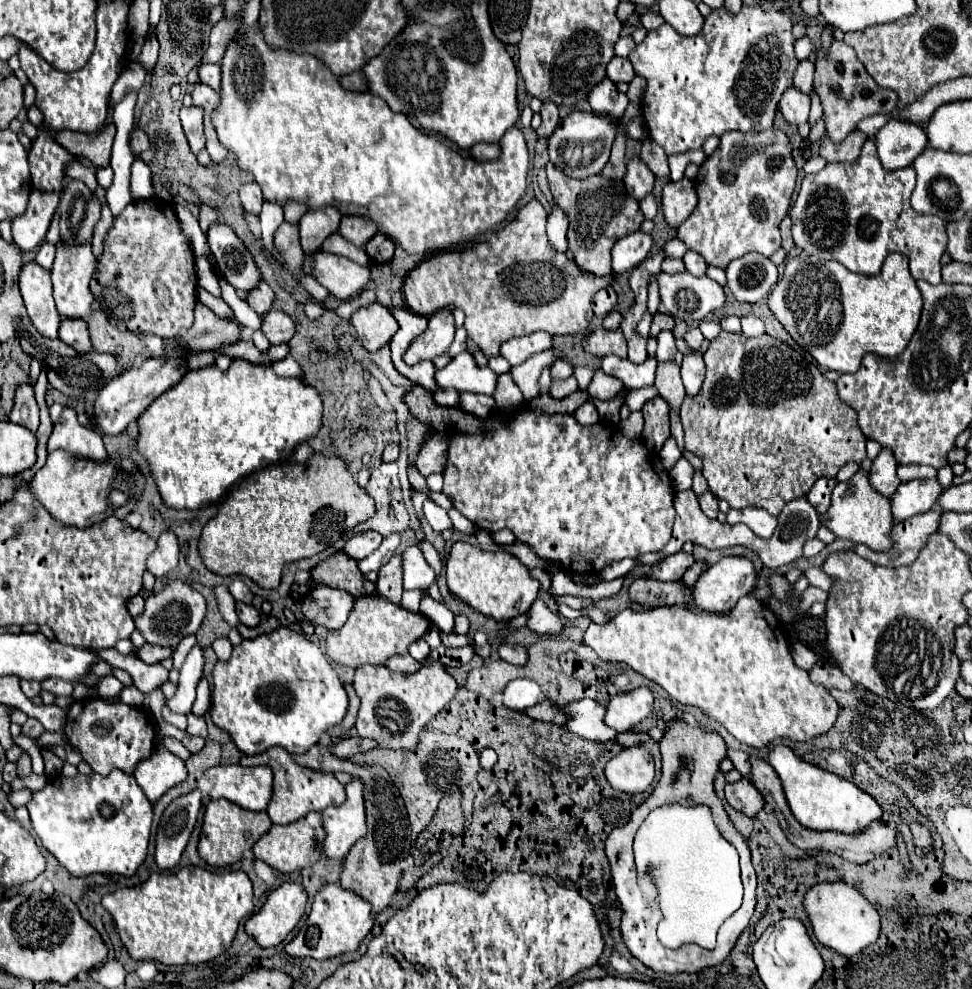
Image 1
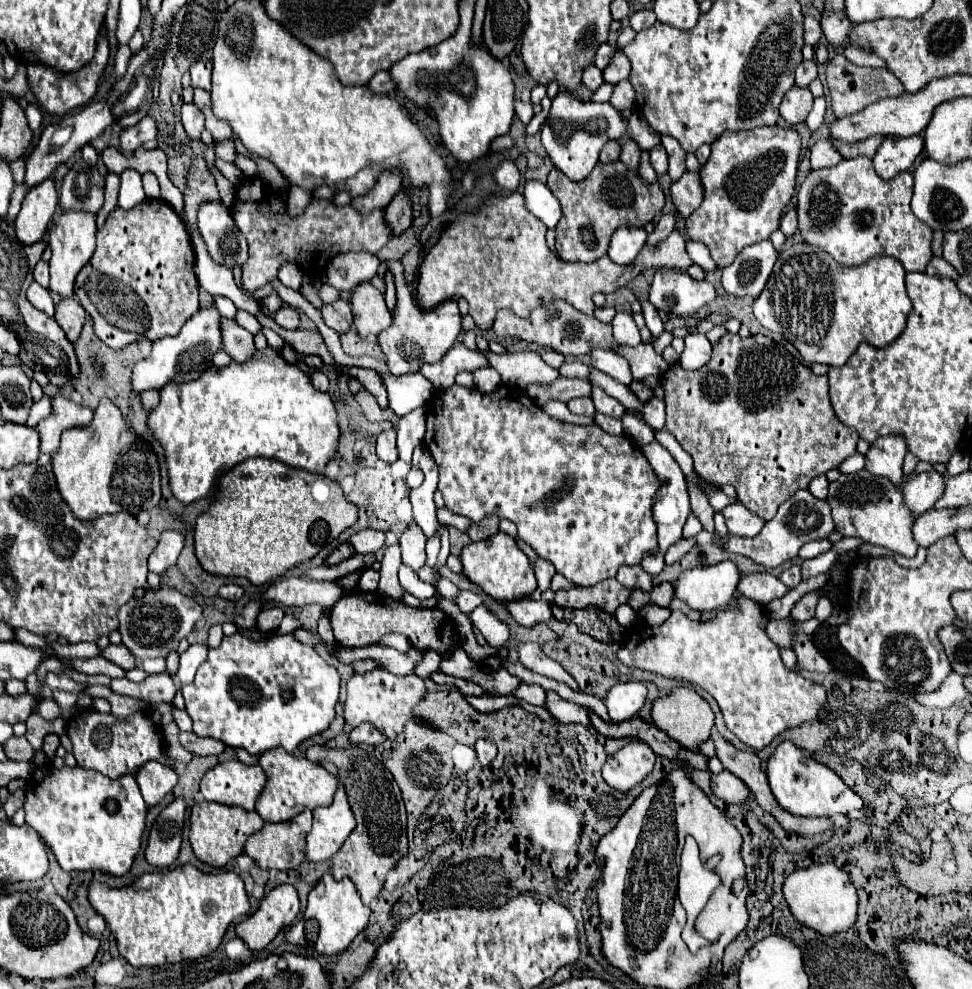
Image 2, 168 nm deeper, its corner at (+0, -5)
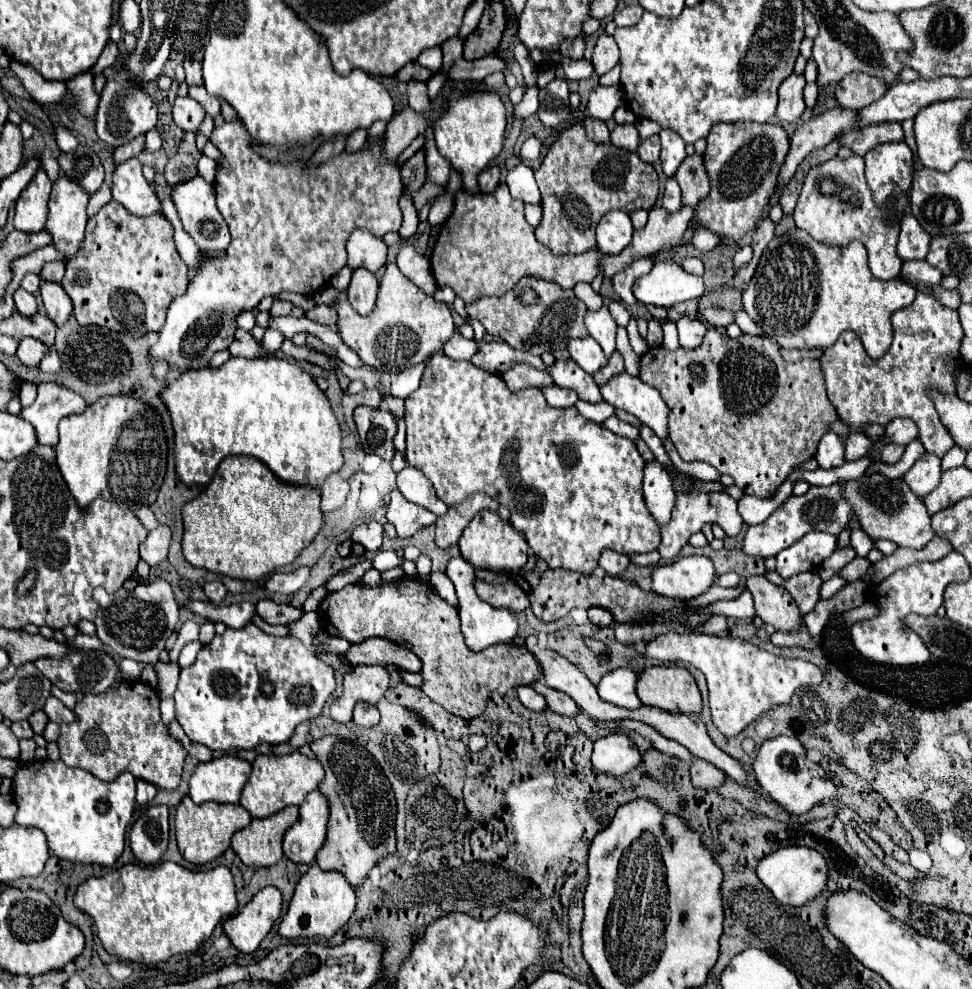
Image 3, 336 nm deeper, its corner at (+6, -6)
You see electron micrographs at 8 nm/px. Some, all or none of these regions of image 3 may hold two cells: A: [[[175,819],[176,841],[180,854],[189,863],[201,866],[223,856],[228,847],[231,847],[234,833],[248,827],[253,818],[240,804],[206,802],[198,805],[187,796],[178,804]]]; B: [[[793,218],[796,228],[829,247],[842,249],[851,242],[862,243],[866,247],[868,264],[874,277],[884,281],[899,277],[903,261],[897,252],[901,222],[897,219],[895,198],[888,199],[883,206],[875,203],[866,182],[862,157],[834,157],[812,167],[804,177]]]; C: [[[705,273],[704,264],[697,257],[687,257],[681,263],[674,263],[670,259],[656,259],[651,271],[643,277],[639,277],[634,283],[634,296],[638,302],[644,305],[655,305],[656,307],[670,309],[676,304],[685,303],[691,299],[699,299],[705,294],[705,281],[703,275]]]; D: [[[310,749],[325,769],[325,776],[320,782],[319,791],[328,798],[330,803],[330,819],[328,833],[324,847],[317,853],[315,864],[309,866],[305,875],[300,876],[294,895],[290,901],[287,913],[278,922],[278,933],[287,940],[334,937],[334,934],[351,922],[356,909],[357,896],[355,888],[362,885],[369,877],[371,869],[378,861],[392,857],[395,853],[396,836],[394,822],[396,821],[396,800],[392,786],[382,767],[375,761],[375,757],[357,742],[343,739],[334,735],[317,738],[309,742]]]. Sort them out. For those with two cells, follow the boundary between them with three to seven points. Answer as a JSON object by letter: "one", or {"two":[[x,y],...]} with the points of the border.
{"A":"one","B":"one","C":{"two":[[679,263],[687,272],[702,276]]},"D":{"two":[[316,862],[324,870],[337,870],[354,888]]}}

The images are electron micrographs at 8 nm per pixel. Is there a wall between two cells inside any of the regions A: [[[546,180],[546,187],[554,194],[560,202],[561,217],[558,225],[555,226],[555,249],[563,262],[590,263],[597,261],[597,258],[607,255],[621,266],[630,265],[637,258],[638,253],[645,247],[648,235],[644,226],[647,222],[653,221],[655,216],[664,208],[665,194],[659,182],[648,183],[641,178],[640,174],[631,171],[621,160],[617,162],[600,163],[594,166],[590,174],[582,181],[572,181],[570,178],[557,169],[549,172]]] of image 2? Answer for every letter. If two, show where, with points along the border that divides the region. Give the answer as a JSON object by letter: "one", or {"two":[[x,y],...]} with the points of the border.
{"A":{"two":[[643,227],[628,224],[621,225],[610,237],[606,250],[607,254]]}}

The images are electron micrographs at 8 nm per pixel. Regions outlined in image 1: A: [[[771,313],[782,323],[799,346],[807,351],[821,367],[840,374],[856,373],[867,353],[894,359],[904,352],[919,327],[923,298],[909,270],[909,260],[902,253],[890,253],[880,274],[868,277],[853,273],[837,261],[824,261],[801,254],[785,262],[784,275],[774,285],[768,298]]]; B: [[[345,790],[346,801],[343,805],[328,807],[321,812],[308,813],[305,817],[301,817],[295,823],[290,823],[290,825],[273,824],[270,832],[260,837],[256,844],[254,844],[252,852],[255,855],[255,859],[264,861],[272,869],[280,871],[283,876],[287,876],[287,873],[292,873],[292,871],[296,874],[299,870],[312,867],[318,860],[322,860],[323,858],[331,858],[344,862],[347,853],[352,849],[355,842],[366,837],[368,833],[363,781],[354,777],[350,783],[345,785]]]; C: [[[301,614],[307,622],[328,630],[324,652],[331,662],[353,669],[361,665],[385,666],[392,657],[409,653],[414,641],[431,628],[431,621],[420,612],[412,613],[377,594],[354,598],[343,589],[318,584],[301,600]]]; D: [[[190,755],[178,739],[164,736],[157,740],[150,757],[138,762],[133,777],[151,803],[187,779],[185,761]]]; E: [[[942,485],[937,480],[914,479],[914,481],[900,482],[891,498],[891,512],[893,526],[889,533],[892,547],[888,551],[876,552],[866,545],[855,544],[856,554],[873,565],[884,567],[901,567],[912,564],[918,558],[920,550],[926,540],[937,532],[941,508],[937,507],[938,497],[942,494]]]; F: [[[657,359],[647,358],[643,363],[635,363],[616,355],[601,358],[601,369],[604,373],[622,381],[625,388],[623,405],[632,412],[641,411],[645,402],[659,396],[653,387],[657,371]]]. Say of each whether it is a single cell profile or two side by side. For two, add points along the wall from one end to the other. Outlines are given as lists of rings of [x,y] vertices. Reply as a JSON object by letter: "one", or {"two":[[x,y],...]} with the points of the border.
{"A":"one","B":{"two":[[321,812],[322,824],[325,830],[325,836],[322,839],[322,852],[327,857]]},"C":{"two":[[356,598],[344,624],[335,629],[328,630]]},"D":{"two":[[160,739],[160,742],[168,750],[184,761]]},"E":{"two":[[936,507],[915,515],[894,523]]},"F":{"two":[[652,386],[638,388],[625,390]]}}

